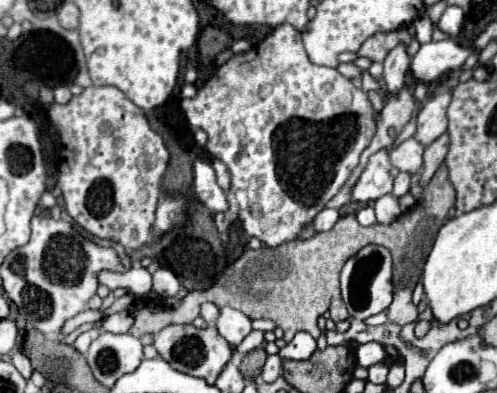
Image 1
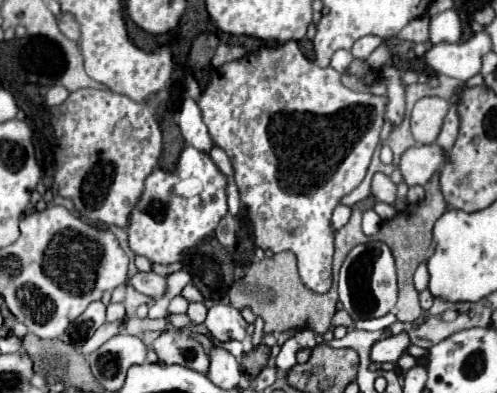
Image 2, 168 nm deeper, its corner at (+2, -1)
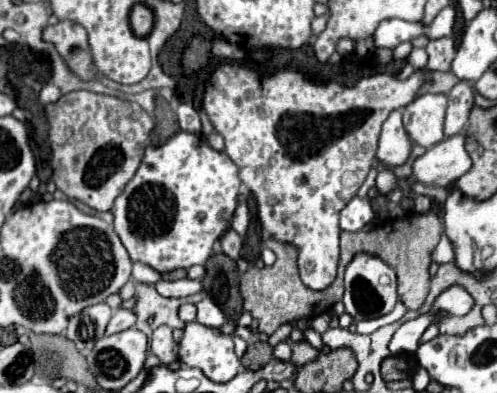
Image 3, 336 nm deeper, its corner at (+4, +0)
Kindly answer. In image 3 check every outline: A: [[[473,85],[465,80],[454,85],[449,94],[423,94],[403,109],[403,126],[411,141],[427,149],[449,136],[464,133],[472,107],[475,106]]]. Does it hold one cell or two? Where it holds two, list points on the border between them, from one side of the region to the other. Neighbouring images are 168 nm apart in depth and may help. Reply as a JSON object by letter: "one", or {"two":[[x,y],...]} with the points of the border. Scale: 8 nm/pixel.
{"A":{"two":[[447,95],[442,126],[442,132],[445,137]]}}

